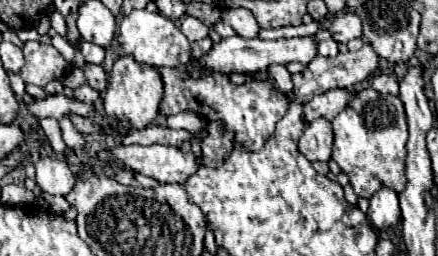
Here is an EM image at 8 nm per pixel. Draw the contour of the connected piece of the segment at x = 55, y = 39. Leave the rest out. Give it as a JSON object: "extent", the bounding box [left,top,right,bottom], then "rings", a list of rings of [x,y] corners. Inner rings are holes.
{"extent":[51,34,84,67],"rings":[[[59,34],[51,37],[51,44],[59,50],[61,55],[67,60],[71,65],[76,67],[82,67],[84,61],[76,61],[77,51]],[[77,62],[77,64],[75,64]]]}

